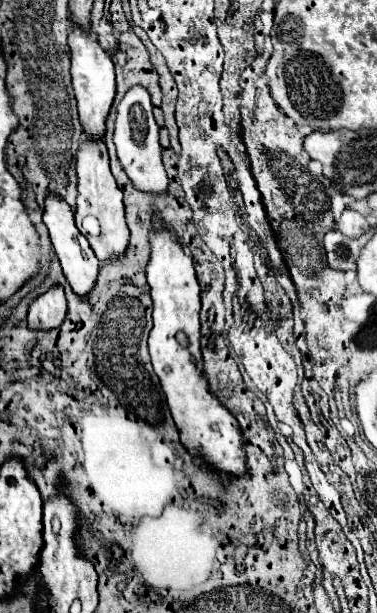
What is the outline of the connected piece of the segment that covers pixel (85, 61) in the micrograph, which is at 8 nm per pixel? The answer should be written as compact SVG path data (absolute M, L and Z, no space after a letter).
M71 26L69 34L71 46L71 76L73 76L73 90L79 106L79 120L87 136L105 136L105 120L109 108L115 98L115 70L111 58L101 50L97 44L97 36L93 32L85 32L81 28Z

